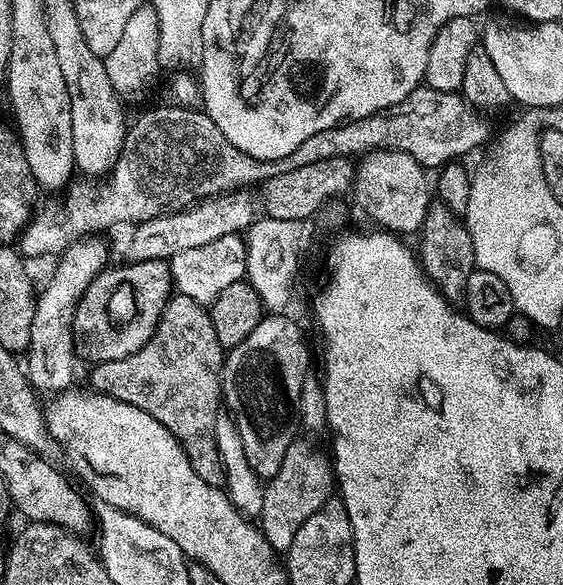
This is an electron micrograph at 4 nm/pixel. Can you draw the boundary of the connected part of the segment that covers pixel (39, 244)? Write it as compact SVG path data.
M421 87L415 89L410 95L406 95L406 99L402 99L402 103L394 103L394 107L389 109L383 109L378 111L374 115L366 115L362 119L354 119L348 121L344 125L334 127L330 131L322 131L318 135L310 135L310 139L305 139L301 145L299 145L295 151L290 151L290 155L282 155L282 159L254 159L254 155L246 155L246 151L238 151L238 147L234 147L234 143L230 143L226 139L226 135L222 135L222 131L218 131L218 127L214 123L214 119L210 119L210 115L206 115L203 111L196 107L185 107L177 105L175 103L167 103L168 105L160 105L157 109L148 109L136 122L127 126L124 142L122 143L122 151L118 155L118 159L114 163L111 173L107 174L103 179L95 185L95 180L92 179L79 179L73 180L71 184L67 186L66 192L63 194L64 201L48 201L45 203L37 204L31 221L28 222L28 226L24 228L24 232L20 234L18 238L18 252L24 259L30 259L30 257L48 257L53 255L59 255L68 248L70 239L80 239L85 235L95 234L96 229L108 229L111 225L128 225L127 227L135 227L140 224L141 221L149 221L155 217L161 217L162 215L170 215L171 213L177 213L183 209L188 209L191 205L196 204L197 201L204 201L208 197L217 197L223 193L235 193L237 191L247 190L248 185L259 186L265 181L274 179L274 175L286 175L286 171L295 171L297 167L307 167L310 163L319 163L322 159L334 159L335 157L347 157L349 159L355 158L357 155L363 155L365 153L373 153L375 149L393 149L394 151L400 151L406 155L410 155L410 159L414 159L419 165L424 166L425 170L436 171L440 166L453 160L463 158L463 153L471 151L475 145L483 143L484 139L488 135L488 125L483 121L481 114L477 110L473 109L463 96L459 92L451 93L450 91L434 91L427 87Z

